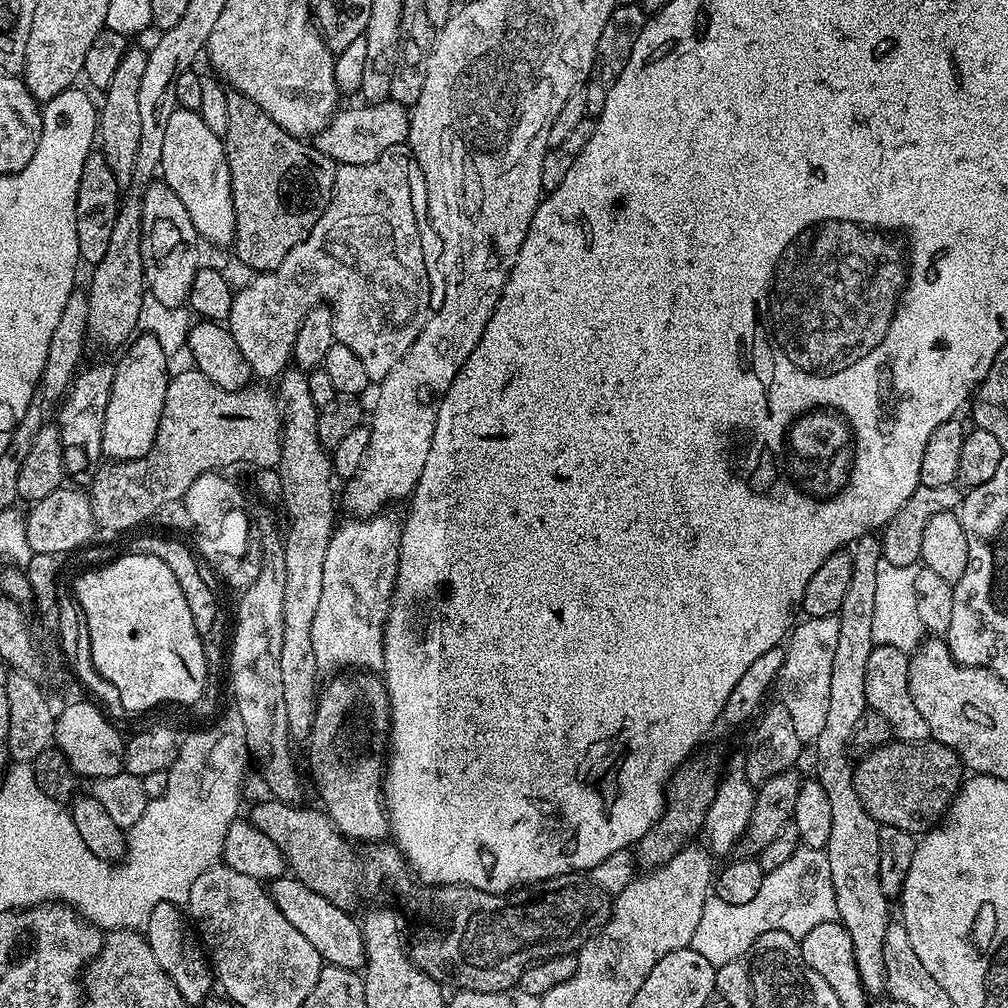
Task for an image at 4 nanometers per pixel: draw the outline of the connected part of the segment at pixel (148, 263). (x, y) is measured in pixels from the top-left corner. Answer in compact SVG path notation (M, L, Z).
M153 182L143 189L142 199L142 270L146 292L158 298L168 307L181 307L190 294L194 274L201 267L200 247L202 241L186 214L186 206L178 199L178 194L163 182Z

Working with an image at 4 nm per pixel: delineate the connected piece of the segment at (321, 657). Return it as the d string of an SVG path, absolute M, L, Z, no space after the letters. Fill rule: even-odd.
M377 514L357 519L356 524L337 527L326 550L326 562L322 566L322 595L318 610L314 613L314 630L310 630L310 642L314 642L314 658L317 669L380 670L384 666L384 627L388 611L392 609L392 594L396 590L398 554L400 553L399 519Z

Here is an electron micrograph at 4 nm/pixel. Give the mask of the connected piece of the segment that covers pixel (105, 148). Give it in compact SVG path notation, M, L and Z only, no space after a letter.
M129 47L127 52L117 64L113 77L110 78L108 88L102 92L102 103L98 108L98 151L106 158L106 166L114 170L114 178L122 190L132 187L132 171L134 162L138 158L138 142L142 139L142 118L138 111L138 86L142 86L142 74L146 71L146 62L148 61L147 51L142 47Z

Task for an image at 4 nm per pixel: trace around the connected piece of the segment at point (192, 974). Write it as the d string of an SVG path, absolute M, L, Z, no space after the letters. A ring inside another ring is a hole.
M158 902L158 906L150 910L150 918L142 932L150 950L154 950L154 958L158 958L158 966L166 970L170 982L178 986L178 994L182 994L189 1006L196 1006L204 999L207 1001L213 995L211 992L212 984L214 988L214 969L181 905Z

